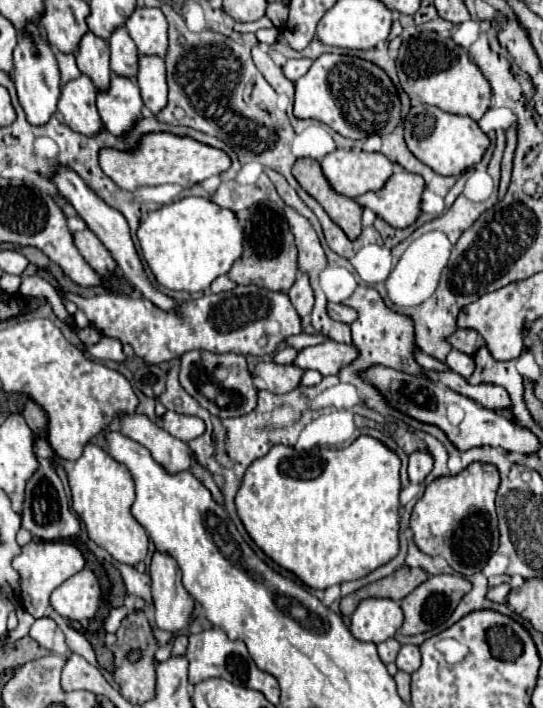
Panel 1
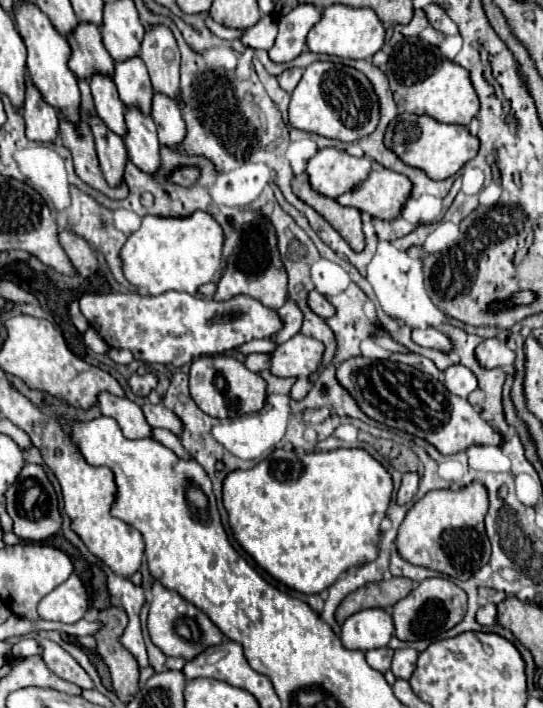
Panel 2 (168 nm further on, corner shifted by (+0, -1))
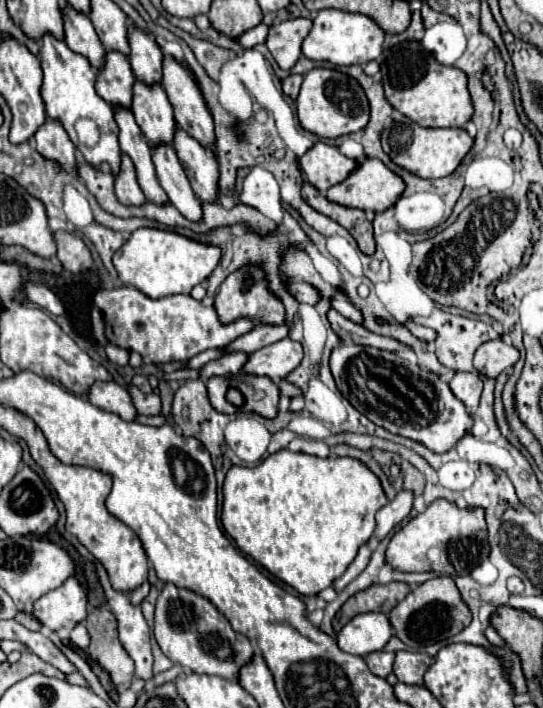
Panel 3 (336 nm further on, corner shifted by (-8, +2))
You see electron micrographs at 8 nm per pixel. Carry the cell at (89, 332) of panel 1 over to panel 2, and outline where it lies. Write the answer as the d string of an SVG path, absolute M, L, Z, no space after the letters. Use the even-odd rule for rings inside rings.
M111 347L107 355L116 364L121 365L127 365L134 360L132 353L127 349L116 349Z

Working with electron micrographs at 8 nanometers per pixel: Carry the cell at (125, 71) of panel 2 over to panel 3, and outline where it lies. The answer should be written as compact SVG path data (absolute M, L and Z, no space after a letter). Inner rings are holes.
M135 79L131 111L151 145L157 145L159 141L173 141L175 117L161 83L145 83Z

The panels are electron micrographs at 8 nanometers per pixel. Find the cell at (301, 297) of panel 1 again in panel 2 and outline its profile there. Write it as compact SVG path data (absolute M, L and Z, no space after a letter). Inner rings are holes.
M287 300L285 306L281 306L281 308L277 310L277 314L279 314L281 322L283 322L283 328L281 328L277 334L273 334L271 338L273 338L277 344L283 344L283 342L287 342L289 338L293 338L293 336L301 330L303 314L301 314L301 310L297 308L297 304L293 304L293 300Z

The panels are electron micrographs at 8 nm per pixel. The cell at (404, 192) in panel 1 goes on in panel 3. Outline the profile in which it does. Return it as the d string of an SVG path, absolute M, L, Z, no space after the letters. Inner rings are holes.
M367 159L367 161L359 161L359 169L355 173L351 173L343 183L333 185L327 191L327 199L345 207L355 207L355 209L363 209L363 211L387 211L391 209L397 199L403 195L405 191L405 181L393 173L385 163L381 163L379 159Z

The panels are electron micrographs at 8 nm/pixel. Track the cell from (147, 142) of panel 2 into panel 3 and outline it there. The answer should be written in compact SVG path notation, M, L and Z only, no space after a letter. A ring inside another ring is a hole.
M157 145L157 149L151 149L155 173L159 179L159 185L165 189L169 201L191 221L197 221L201 217L201 205L193 195L191 183L175 155L175 149L171 145Z

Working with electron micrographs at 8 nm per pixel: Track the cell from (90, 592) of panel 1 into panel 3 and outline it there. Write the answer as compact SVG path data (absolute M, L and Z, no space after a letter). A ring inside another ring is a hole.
M69 577L61 587L49 591L47 595L43 595L37 603L35 603L35 611L33 615L41 621L41 625L53 629L53 631L59 631L63 627L67 629L73 629L77 623L81 623L85 617L87 617L87 595L85 591L81 589L79 581L75 577Z

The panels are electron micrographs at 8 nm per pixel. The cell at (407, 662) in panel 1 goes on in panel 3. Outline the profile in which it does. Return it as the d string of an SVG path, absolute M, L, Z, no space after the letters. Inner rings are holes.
M397 651L393 673L401 683L407 685L423 685L423 675L427 667L431 665L431 657L425 653L413 653L413 651Z

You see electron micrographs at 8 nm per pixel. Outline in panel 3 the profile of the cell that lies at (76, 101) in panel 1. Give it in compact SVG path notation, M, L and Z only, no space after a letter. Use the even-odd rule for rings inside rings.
M121 153L121 169L115 177L115 195L123 205L141 205L145 203L145 195L135 177L133 161L127 153Z

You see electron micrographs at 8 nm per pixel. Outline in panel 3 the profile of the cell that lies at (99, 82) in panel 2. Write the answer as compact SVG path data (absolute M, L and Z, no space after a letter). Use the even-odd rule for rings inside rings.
M115 109L113 113L115 113L117 127L119 127L119 145L133 159L133 165L137 169L137 181L145 197L159 205L165 203L167 195L155 177L155 167L151 161L151 147L145 141L145 137L141 137L141 129L137 129L137 123L133 121L133 113L129 109Z

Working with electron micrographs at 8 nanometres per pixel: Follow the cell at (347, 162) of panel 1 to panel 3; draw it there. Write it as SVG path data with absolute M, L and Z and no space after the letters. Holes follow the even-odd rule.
M319 141L303 157L299 157L299 165L305 171L309 183L321 193L327 193L327 189L345 181L345 177L349 177L349 173L353 173L359 163L345 157L335 145Z

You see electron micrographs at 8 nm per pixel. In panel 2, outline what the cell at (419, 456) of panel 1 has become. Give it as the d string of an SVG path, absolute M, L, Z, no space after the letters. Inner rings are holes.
M405 474L401 488L397 492L397 504L407 504L417 494L417 486L419 486L419 476L417 474Z

